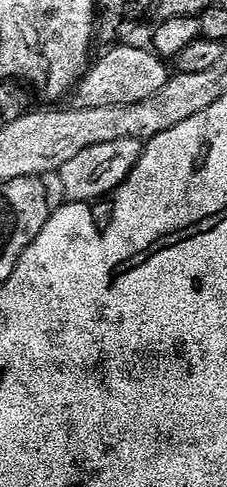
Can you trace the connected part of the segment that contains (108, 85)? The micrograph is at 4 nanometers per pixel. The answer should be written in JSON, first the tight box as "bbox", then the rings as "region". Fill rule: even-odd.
{"bbox":[80,45,168,108],"region":[[[115,45],[107,49],[102,59],[95,61],[87,70],[80,83],[84,108],[108,108],[112,104],[136,104],[140,100],[148,100],[148,96],[156,96],[160,88],[164,88],[168,71],[167,63],[154,53],[153,49],[141,50],[138,46]]]}

